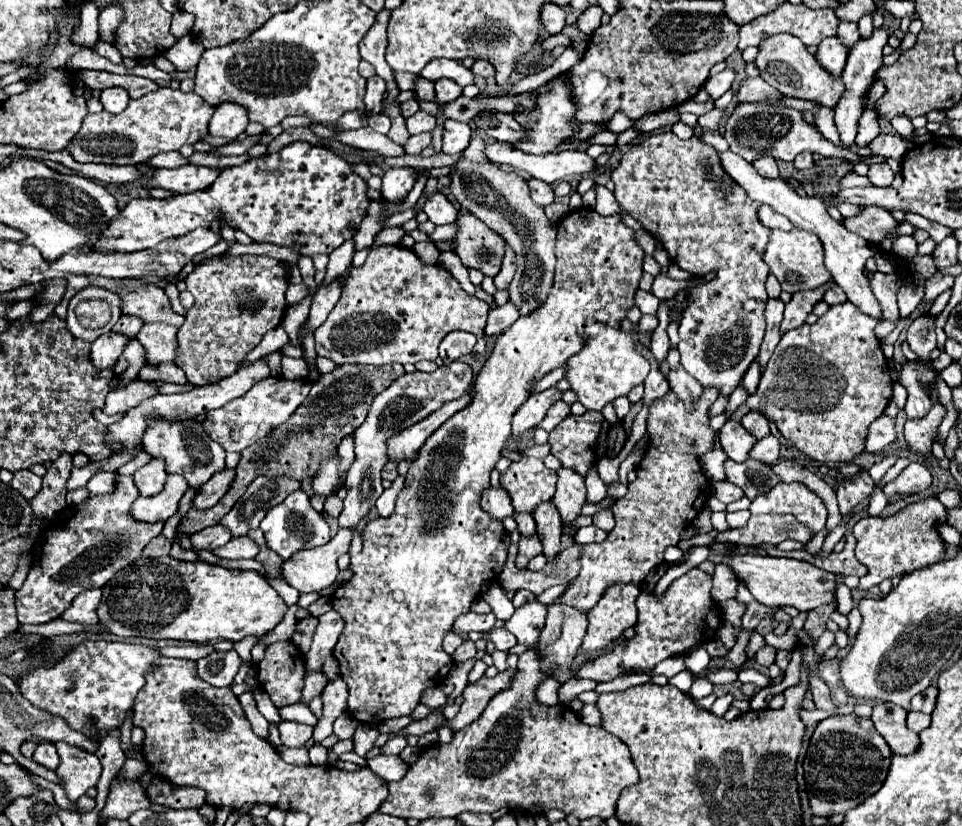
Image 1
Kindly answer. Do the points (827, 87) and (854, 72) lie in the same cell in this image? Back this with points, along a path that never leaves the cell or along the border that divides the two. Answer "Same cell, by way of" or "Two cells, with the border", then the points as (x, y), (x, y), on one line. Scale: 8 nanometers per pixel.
Two cells, with the border (835, 109), (835, 105), (838, 103), (839, 97), (843, 94), (843, 82), (841, 78)

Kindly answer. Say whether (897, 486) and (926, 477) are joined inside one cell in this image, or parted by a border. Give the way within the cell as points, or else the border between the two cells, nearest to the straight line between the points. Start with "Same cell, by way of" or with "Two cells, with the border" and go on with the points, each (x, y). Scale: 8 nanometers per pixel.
Same cell, by way of (912, 482)

